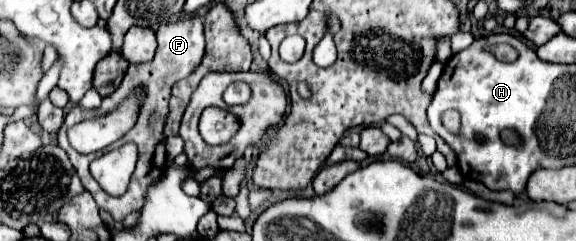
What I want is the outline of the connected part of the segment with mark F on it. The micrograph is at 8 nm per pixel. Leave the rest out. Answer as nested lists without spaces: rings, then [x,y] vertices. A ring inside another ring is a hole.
[[[188,16],[188,18],[184,18],[184,20],[160,24],[156,36],[158,36],[156,56],[154,56],[150,62],[144,62],[144,64],[130,64],[130,66],[128,66],[128,72],[126,72],[126,76],[124,76],[124,80],[122,80],[122,84],[120,84],[110,96],[106,96],[106,98],[102,100],[100,108],[96,108],[98,114],[104,114],[104,112],[108,114],[108,112],[114,110],[114,108],[124,100],[124,96],[128,96],[138,84],[144,84],[144,86],[146,86],[146,102],[144,102],[144,106],[142,106],[142,112],[140,112],[138,122],[134,124],[134,128],[132,128],[128,134],[124,134],[124,138],[120,138],[120,140],[116,142],[116,146],[122,146],[122,144],[126,144],[126,142],[134,142],[134,144],[138,146],[138,164],[136,164],[136,172],[134,172],[134,176],[132,176],[132,180],[130,180],[130,186],[128,186],[126,194],[122,194],[122,196],[118,196],[118,198],[106,194],[106,192],[98,186],[98,182],[92,178],[92,174],[90,174],[90,170],[88,170],[88,166],[90,166],[90,162],[92,162],[90,154],[74,152],[72,146],[68,144],[66,128],[70,128],[72,124],[76,124],[76,122],[80,122],[80,120],[84,120],[84,118],[94,116],[94,110],[84,110],[84,108],[80,108],[80,106],[70,108],[70,112],[66,114],[64,124],[62,124],[64,128],[60,128],[60,132],[58,132],[58,144],[68,152],[70,162],[72,162],[72,166],[76,168],[76,172],[78,172],[78,176],[80,176],[80,180],[82,180],[82,186],[94,196],[98,208],[110,212],[112,218],[114,218],[118,224],[120,224],[130,212],[138,210],[138,206],[144,204],[144,190],[146,190],[152,182],[156,182],[158,176],[164,174],[164,166],[166,166],[166,164],[164,164],[164,158],[158,162],[158,152],[160,152],[160,156],[162,156],[164,142],[166,142],[166,136],[164,136],[162,128],[164,128],[164,118],[168,116],[170,88],[174,86],[176,80],[186,78],[188,74],[192,74],[192,70],[196,70],[196,66],[200,64],[200,58],[204,56],[204,26],[202,26],[202,18],[200,18],[200,16]],[[154,156],[156,156],[156,172],[152,172],[152,160],[154,160]]]

